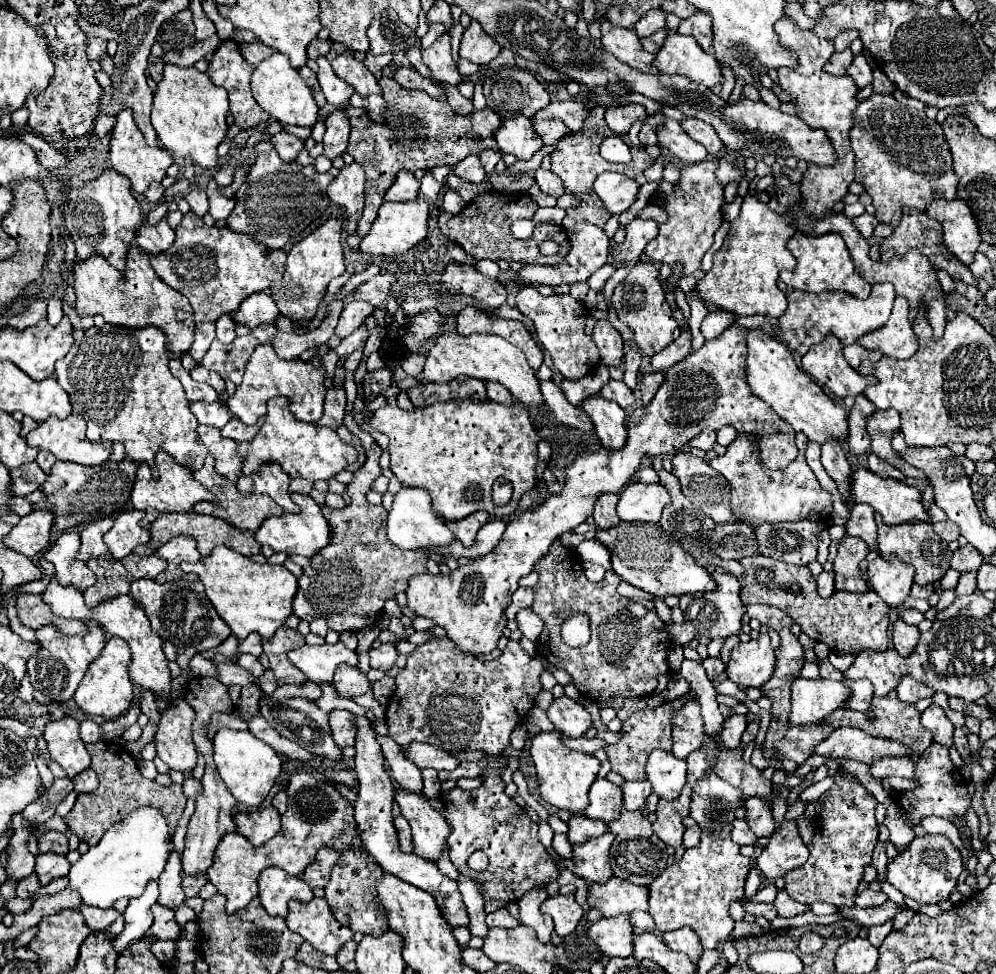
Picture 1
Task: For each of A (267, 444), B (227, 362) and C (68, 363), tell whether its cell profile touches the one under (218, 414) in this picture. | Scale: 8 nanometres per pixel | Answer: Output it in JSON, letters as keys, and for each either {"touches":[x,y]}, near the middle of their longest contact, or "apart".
{"A":"apart","B":"apart","C":{"touches":[192,413]}}

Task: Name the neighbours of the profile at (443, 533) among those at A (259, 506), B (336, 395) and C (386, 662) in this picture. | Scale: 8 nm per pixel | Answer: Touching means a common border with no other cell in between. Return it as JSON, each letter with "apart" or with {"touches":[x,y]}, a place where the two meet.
{"A":"apart","B":"apart","C":"apart"}

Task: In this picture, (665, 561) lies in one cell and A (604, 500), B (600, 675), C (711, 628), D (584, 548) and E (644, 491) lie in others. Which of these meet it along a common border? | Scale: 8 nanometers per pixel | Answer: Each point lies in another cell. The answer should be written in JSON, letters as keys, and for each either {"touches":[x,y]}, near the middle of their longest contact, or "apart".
{"A":{"touches":[609,528]},"B":{"touches":[616,574]},"C":{"touches":[703,591]},"D":{"touches":[607,550]},"E":{"touches":[640,521]}}

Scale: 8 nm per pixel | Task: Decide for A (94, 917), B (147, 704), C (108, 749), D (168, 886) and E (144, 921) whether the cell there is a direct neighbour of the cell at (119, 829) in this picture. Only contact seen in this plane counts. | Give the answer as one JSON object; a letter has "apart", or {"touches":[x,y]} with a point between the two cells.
{"A":{"touches":[96,906]},"B":"apart","C":{"touches":[134,810]},"D":{"touches":[165,864]},"E":{"touches":[144,890]}}

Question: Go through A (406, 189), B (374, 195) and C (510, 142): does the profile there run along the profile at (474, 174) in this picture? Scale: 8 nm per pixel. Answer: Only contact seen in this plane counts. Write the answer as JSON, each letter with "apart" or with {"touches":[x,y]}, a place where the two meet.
{"A":"apart","B":{"touches":[465,157]},"C":"apart"}

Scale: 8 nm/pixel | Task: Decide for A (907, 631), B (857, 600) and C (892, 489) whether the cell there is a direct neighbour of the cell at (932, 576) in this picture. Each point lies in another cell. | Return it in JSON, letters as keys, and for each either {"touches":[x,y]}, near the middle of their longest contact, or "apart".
{"A":"apart","B":"apart","C":{"touches":[901,523]}}

